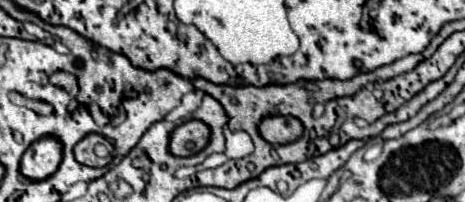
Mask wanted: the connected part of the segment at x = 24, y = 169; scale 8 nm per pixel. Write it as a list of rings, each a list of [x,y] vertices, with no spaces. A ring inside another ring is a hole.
[[[53,136],[33,142],[21,158],[21,174],[31,182],[49,178],[61,164],[61,144]]]

